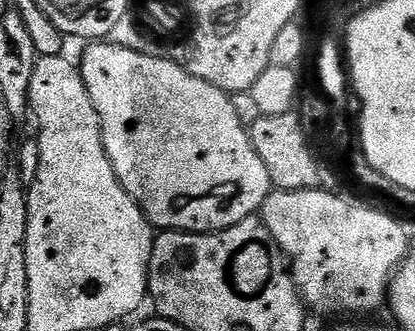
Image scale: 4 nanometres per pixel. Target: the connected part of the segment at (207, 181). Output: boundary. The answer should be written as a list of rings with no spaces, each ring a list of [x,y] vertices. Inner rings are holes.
[[[97,40],[86,46],[89,47],[86,48],[81,62],[79,61],[79,69],[83,76],[83,84],[87,84],[91,104],[95,104],[95,112],[99,112],[101,117],[103,148],[111,160],[111,168],[115,168],[115,176],[119,184],[123,184],[125,191],[135,199],[154,227],[162,231],[176,230],[187,234],[213,234],[217,230],[226,230],[239,224],[244,218],[252,218],[260,211],[262,204],[267,201],[271,193],[269,173],[263,160],[259,160],[259,152],[255,152],[249,139],[248,129],[239,120],[232,97],[226,91],[215,88],[215,84],[207,84],[207,80],[195,76],[188,68],[156,53],[135,52],[131,48],[117,46],[111,40]]]

